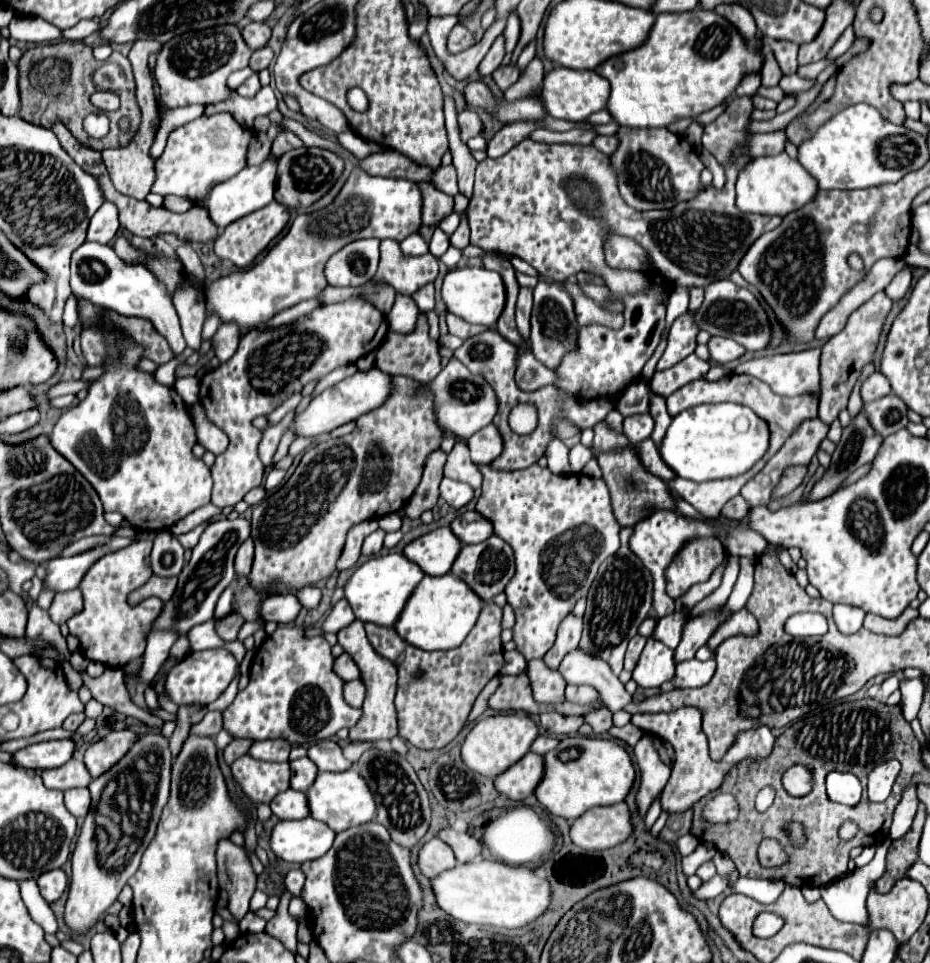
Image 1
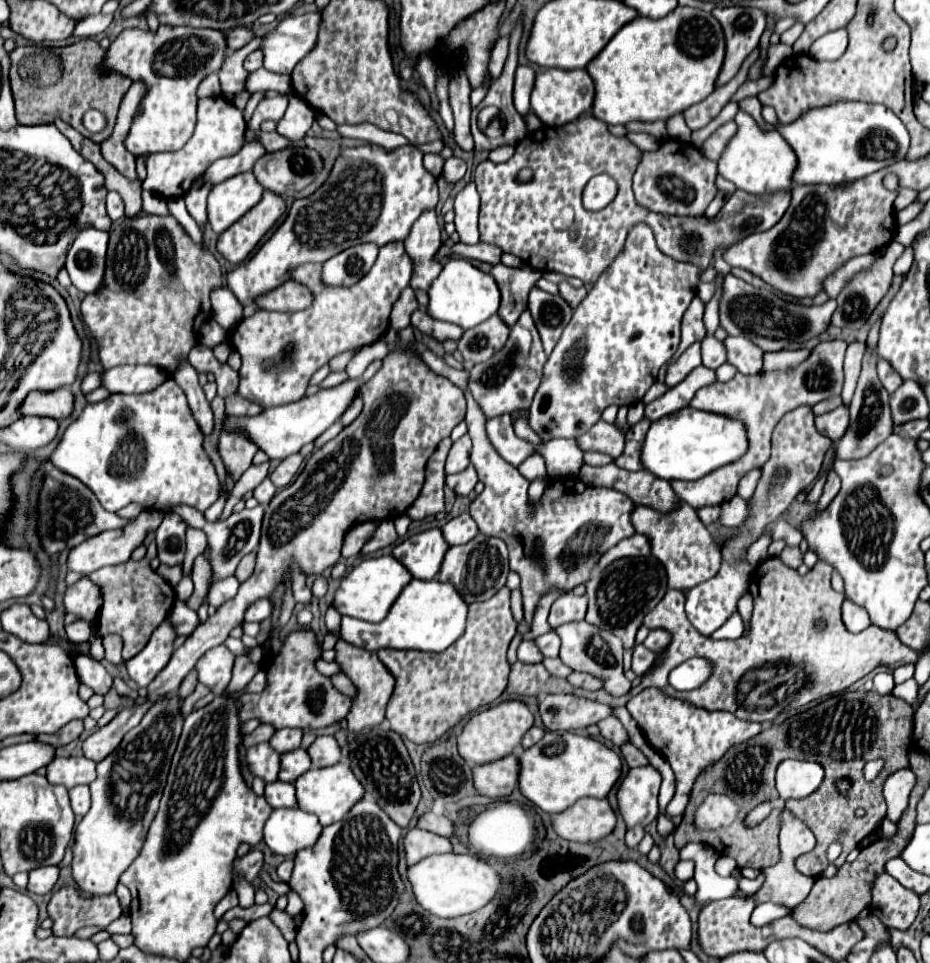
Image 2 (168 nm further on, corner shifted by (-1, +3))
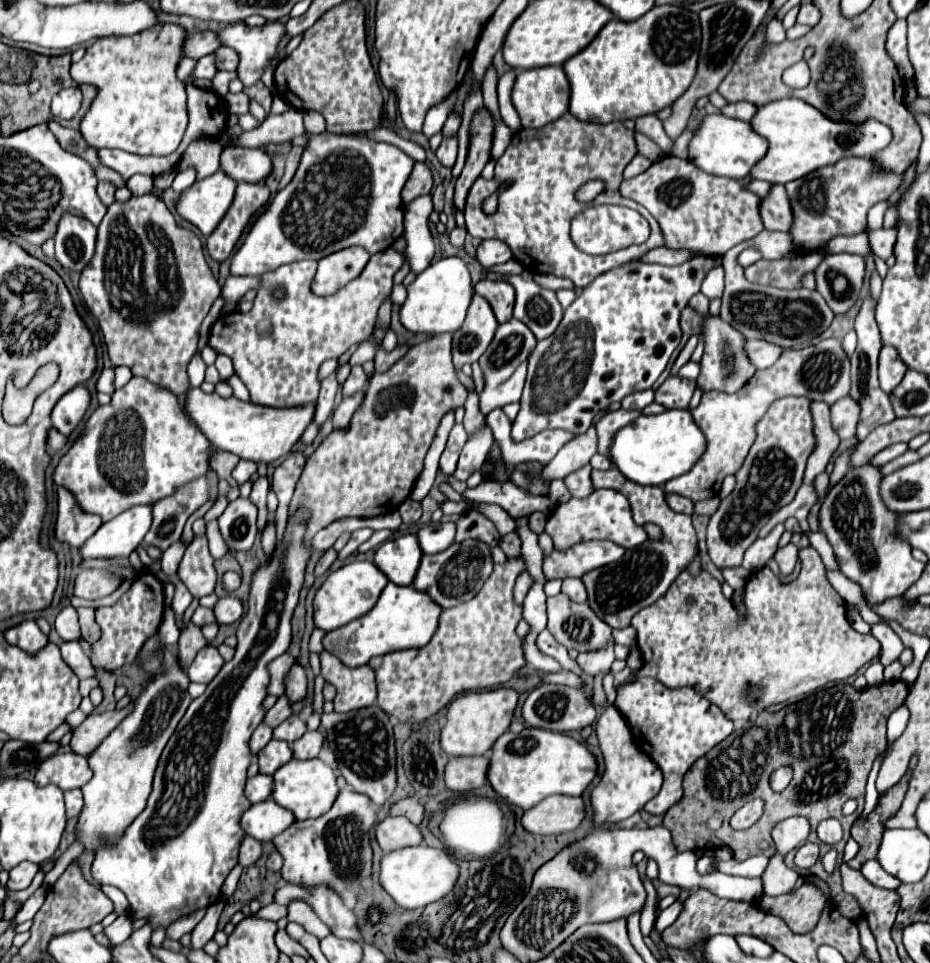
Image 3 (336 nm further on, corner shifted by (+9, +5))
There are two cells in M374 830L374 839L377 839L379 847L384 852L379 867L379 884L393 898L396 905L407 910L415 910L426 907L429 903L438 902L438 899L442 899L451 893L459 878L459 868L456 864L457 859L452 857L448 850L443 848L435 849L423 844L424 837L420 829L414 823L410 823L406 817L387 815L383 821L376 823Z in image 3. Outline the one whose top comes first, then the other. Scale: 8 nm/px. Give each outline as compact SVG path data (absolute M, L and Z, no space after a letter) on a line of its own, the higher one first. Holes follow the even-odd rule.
M387 815L383 821L376 823L374 830L374 839L384 853L420 845L424 839L418 826L402 816Z
M420 844L384 853L379 867L379 884L396 905L407 910L426 907L451 893L459 878L457 859L446 849Z

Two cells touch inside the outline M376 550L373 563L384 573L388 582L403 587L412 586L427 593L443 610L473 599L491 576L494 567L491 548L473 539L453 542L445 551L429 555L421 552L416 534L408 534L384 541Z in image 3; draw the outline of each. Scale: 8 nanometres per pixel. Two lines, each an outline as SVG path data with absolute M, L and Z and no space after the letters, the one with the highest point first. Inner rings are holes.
M416 534L384 541L376 550L373 563L388 582L403 587L412 586L423 557Z
M467 539L462 543L453 542L441 553L423 554L412 587L427 593L443 610L450 609L473 599L483 587L485 580L491 576L493 567L491 548L486 543L473 539Z

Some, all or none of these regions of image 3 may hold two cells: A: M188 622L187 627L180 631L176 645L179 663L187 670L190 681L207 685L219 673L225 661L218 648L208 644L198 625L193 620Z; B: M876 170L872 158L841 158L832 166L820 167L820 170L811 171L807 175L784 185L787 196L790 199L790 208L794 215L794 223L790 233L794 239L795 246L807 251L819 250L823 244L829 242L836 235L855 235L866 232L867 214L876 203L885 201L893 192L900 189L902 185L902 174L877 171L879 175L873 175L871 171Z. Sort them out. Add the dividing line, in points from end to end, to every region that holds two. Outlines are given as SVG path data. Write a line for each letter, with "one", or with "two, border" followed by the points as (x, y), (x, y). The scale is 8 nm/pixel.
A: two, border (207, 643), (195, 655), (187, 669)
B: one

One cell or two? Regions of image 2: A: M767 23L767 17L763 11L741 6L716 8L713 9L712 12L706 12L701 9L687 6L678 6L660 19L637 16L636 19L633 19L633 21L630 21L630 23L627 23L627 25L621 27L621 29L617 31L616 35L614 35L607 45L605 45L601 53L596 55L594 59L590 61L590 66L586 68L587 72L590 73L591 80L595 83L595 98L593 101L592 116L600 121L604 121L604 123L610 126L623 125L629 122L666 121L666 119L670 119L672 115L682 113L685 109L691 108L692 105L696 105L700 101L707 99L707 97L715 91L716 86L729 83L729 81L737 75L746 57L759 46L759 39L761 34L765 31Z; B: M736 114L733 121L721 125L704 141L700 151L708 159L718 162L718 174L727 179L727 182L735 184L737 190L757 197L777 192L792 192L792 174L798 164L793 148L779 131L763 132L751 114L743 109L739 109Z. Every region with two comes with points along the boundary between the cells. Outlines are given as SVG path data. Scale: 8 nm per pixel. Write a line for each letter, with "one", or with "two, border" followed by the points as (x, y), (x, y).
A: two, border (712, 12), (721, 26), (725, 40), (725, 54), (715, 81), (716, 85)
B: two, border (734, 119), (737, 130), (724, 147), (718, 161)

